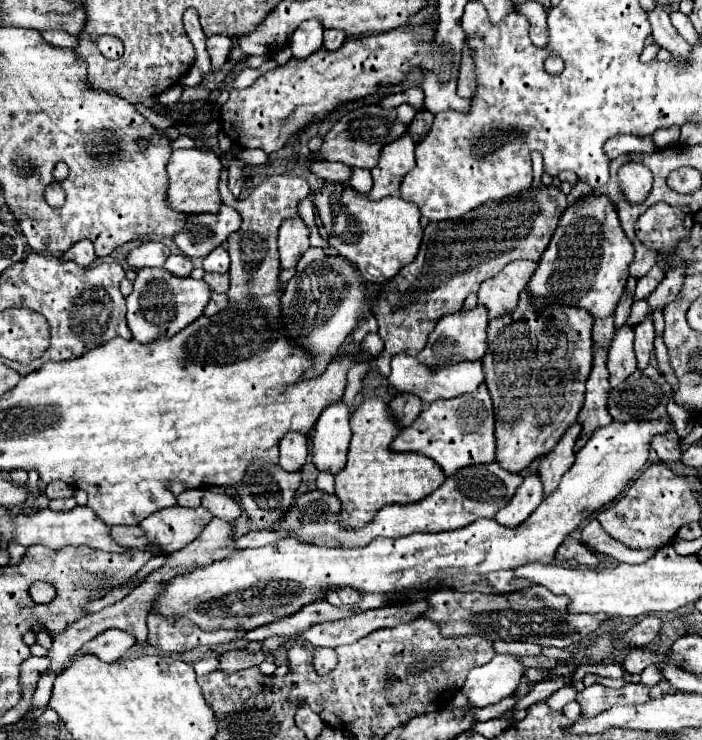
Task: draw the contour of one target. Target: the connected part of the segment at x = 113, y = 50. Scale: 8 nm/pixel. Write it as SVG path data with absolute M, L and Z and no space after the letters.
M101 36L101 38L97 40L97 46L99 46L101 54L103 54L105 58L109 58L109 60L119 60L119 58L123 56L123 44L121 44L121 40L115 38L115 36Z

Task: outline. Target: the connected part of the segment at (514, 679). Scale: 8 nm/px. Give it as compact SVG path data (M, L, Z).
M497 654L491 662L473 668L459 692L467 696L471 706L485 708L511 696L521 676L523 664L515 656Z

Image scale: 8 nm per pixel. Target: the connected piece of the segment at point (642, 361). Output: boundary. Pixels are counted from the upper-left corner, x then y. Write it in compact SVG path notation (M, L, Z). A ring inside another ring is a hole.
M645 316L643 322L639 322L635 328L635 354L637 354L637 362L639 368L645 368L651 352L653 352L653 338L655 338L655 330L653 330L653 320L649 316Z

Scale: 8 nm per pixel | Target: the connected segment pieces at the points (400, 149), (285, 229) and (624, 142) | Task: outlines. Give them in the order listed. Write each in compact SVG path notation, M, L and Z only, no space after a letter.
M409 134L389 142L379 156L379 164L371 170L373 188L369 192L371 200L381 200L399 192L403 176L415 168L415 142Z
M297 216L293 220L285 220L279 228L279 258L281 270L295 268L301 254L309 248L309 230L303 220Z
M615 136L613 140L607 140L605 154L613 160L617 156L629 156L629 154L651 154L655 150L655 144L651 138L641 136Z

